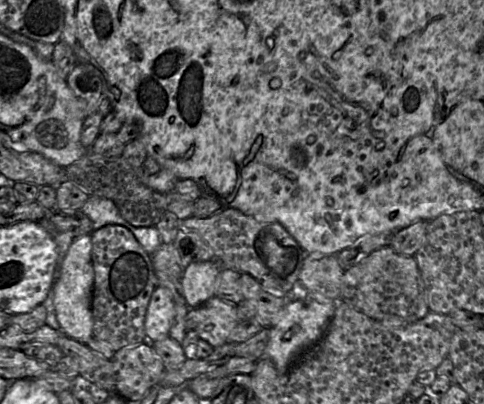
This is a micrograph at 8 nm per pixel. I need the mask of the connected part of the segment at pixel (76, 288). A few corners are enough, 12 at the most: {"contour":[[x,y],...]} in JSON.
{"contour":[[91,234],[74,238],[53,284],[61,331],[93,338]]}

